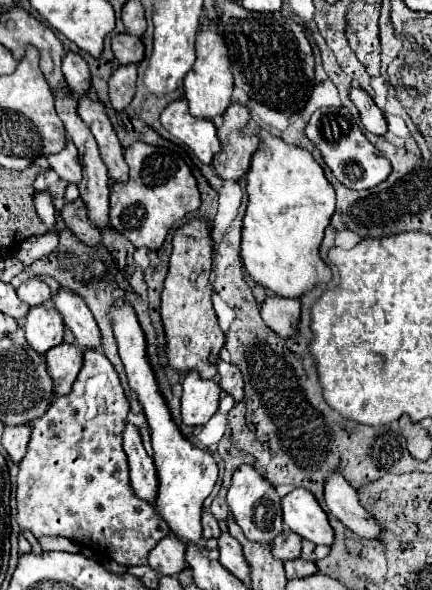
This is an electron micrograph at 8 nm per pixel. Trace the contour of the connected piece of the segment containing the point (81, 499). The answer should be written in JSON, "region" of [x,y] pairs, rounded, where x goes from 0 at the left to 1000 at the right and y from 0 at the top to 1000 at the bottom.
{"region":[[[194,593],[194,620],[167,654],[167,661],[148,671],[134,671],[130,681],[120,681],[120,688],[111,692],[111,698],[93,708],[79,712],[74,719],[74,736],[69,736],[69,749],[65,749],[65,766],[56,773],[56,780],[46,783],[46,800],[42,800],[42,824],[37,824],[37,847],[42,847],[42,888],[56,898],[74,902],[83,912],[93,908],[148,908],[157,915],[171,915],[176,922],[185,925],[199,925],[208,932],[218,932],[227,942],[241,942],[241,946],[259,946],[269,949],[273,956],[287,956],[287,959],[319,959],[319,956],[338,956],[343,953],[343,936],[352,932],[352,925],[361,925],[380,908],[394,905],[389,892],[380,892],[380,885],[370,885],[370,875],[361,871],[356,858],[343,854],[338,847],[324,847],[306,824],[301,824],[301,814],[296,814],[296,780],[292,780],[292,769],[282,763],[282,732],[287,732],[287,722],[292,722],[292,705],[301,698],[301,681],[282,661],[282,651],[278,651],[278,641],[264,627],[264,620],[255,617],[255,610],[241,603],[236,593]]]}

